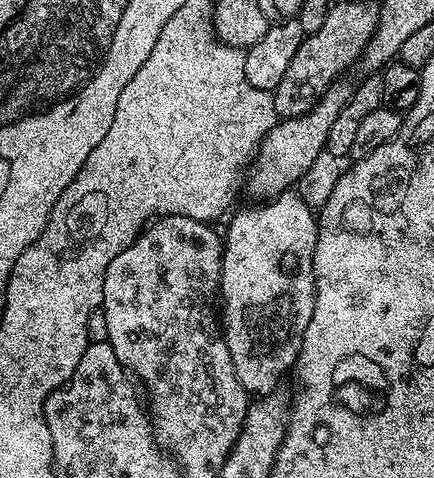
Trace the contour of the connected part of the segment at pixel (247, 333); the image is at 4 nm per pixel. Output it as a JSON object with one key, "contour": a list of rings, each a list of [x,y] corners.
{"contour":[[[284,193],[276,195],[274,199],[269,199],[255,205],[252,211],[239,211],[235,216],[230,216],[231,224],[227,227],[227,235],[223,239],[223,264],[221,265],[221,277],[219,278],[219,295],[221,296],[221,326],[223,329],[223,339],[229,345],[229,357],[233,357],[233,365],[237,373],[237,381],[252,396],[258,397],[267,395],[270,391],[276,390],[280,386],[279,378],[283,374],[290,372],[294,368],[301,341],[305,337],[305,329],[309,325],[309,317],[313,317],[313,305],[315,304],[315,274],[313,273],[313,253],[317,245],[319,236],[319,225],[316,212],[311,212],[311,207],[296,193]]]}

